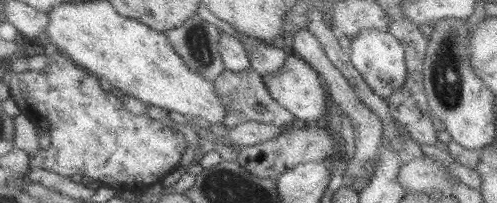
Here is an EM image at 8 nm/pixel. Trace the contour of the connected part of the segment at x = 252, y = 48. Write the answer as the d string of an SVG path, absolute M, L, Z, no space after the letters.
M245 35L247 39L243 42L248 57L252 60L252 68L262 77L280 74L280 68L284 68L288 60L288 52L282 50L278 43L270 44L255 36Z

